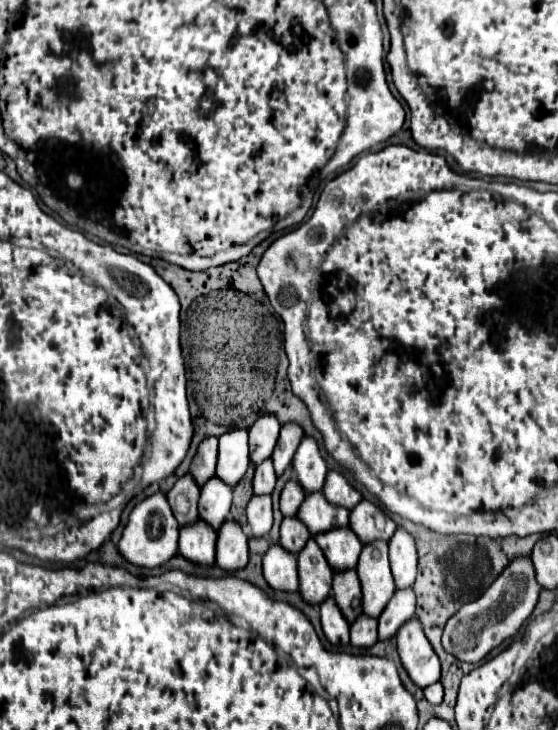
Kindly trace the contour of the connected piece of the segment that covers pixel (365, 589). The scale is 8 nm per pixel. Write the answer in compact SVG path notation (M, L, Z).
M382 540L366 544L362 548L356 572L362 584L364 614L380 616L380 612L392 598L392 592L396 590L388 560L388 544Z

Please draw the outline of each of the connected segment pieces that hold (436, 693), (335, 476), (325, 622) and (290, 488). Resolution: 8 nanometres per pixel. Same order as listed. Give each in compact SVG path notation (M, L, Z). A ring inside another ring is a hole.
M436 682L436 684L426 686L426 688L424 688L424 694L426 694L426 698L428 698L432 704L440 704L440 700L442 700L442 696L444 696L444 688L442 688L440 682Z
M330 470L328 476L326 476L326 484L324 484L324 496L328 496L328 500L332 504L340 504L348 510L352 510L360 500L362 500L362 494L360 490L356 490L348 478L338 472L338 470Z
M328 596L320 604L320 616L322 616L322 630L324 630L326 638L332 644L348 644L350 624L344 618L344 614L340 612L340 608L336 606L336 600L332 600L332 596Z
M288 480L282 494L280 494L280 512L284 516L294 516L300 508L300 504L304 502L306 492L304 488L300 488L300 482L296 480Z

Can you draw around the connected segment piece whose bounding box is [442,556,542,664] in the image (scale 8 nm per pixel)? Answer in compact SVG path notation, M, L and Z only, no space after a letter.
M516 556L478 600L464 604L448 620L442 636L444 650L456 656L458 660L474 662L474 664L480 662L492 648L500 646L504 640L512 638L520 630L524 620L532 614L540 590L542 586L536 580L536 572L530 556Z

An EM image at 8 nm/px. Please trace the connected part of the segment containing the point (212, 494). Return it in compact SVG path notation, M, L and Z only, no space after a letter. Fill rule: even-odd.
M212 476L202 486L202 496L198 504L200 518L218 530L218 526L228 518L230 504L232 504L232 486L220 480L218 476Z

